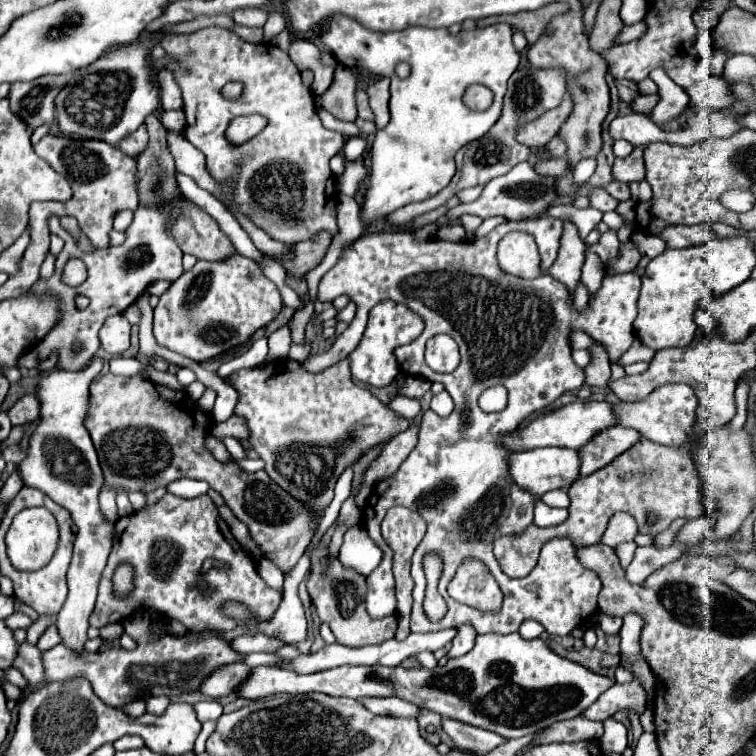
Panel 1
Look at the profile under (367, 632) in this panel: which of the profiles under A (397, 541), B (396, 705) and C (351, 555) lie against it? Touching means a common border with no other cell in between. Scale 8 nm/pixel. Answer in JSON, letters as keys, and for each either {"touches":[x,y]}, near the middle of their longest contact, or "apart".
{"A":{"touches":[397,626]},"B":"apart","C":{"touches":[350,569]}}

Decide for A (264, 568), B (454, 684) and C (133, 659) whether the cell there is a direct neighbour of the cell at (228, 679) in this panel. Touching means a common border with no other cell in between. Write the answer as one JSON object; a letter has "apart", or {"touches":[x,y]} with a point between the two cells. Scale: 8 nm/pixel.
{"A":"apart","B":{"touches":[239,682]},"C":{"touches":[214,669]}}

